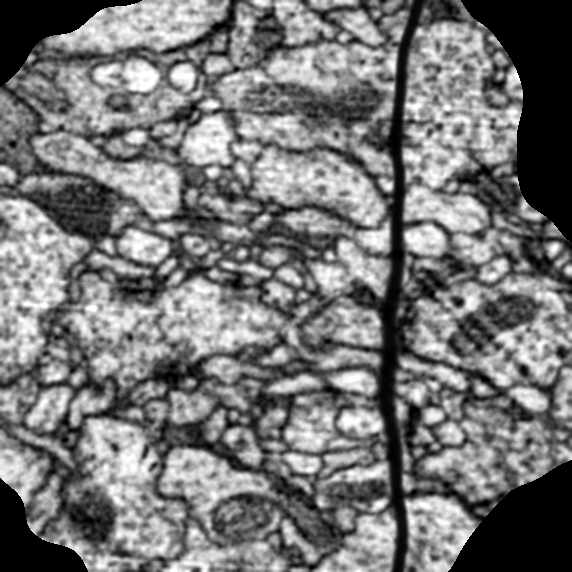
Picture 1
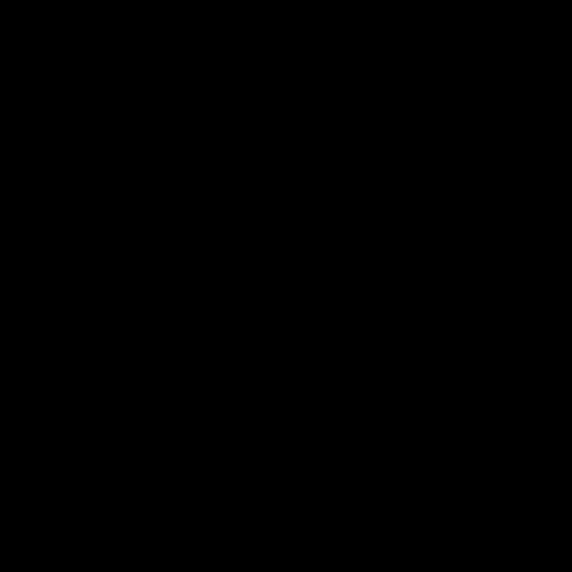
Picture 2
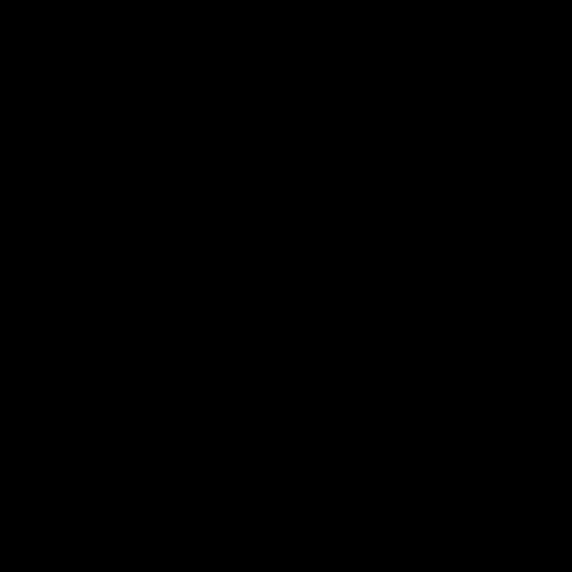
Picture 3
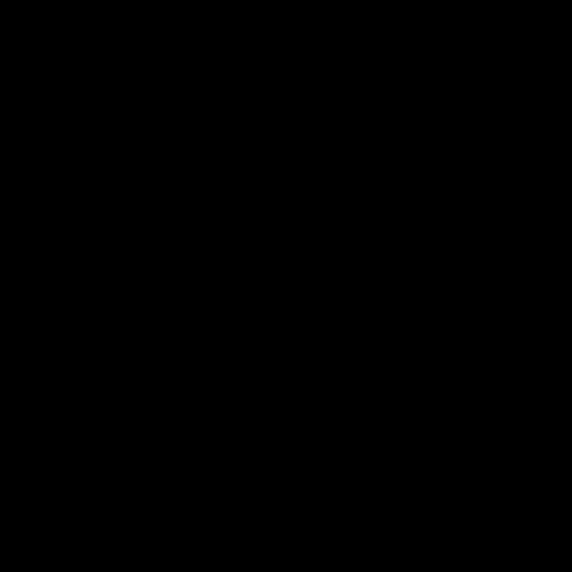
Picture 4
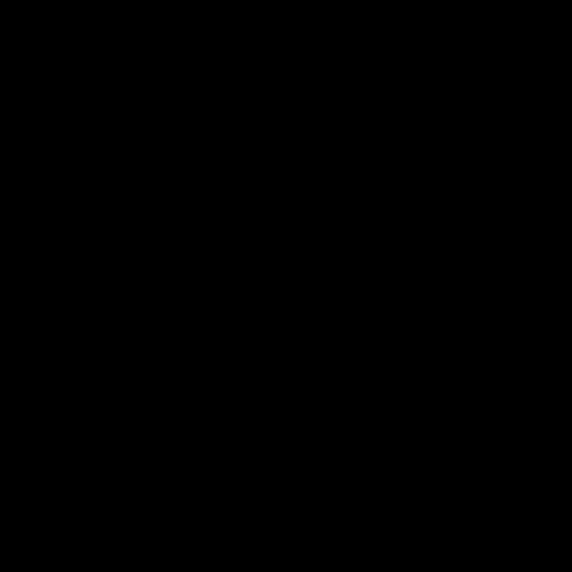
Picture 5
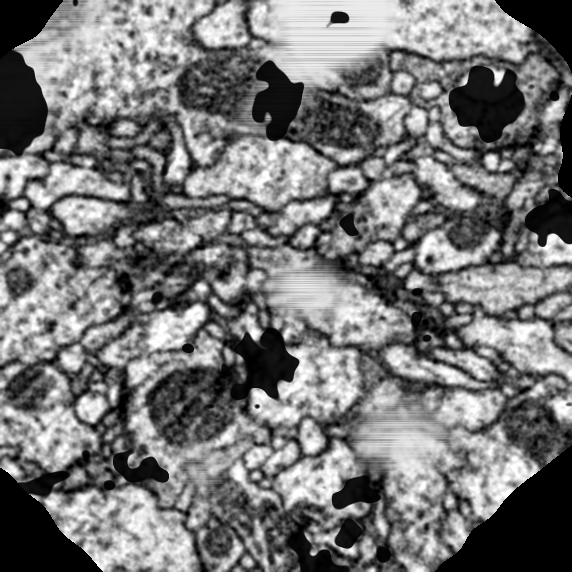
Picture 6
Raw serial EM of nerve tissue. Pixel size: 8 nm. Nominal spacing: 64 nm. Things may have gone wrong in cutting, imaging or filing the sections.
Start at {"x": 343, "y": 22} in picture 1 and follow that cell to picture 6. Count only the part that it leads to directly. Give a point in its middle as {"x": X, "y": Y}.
{"x": 223, "y": 27}

